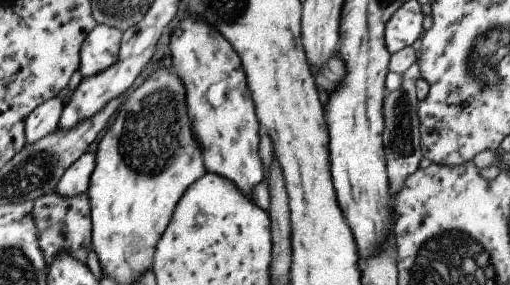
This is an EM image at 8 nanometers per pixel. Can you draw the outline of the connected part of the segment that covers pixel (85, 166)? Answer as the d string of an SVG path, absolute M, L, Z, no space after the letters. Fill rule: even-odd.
M91 151L81 154L61 176L56 192L63 197L75 197L80 193L86 193L91 172L95 167L94 161L95 156Z

